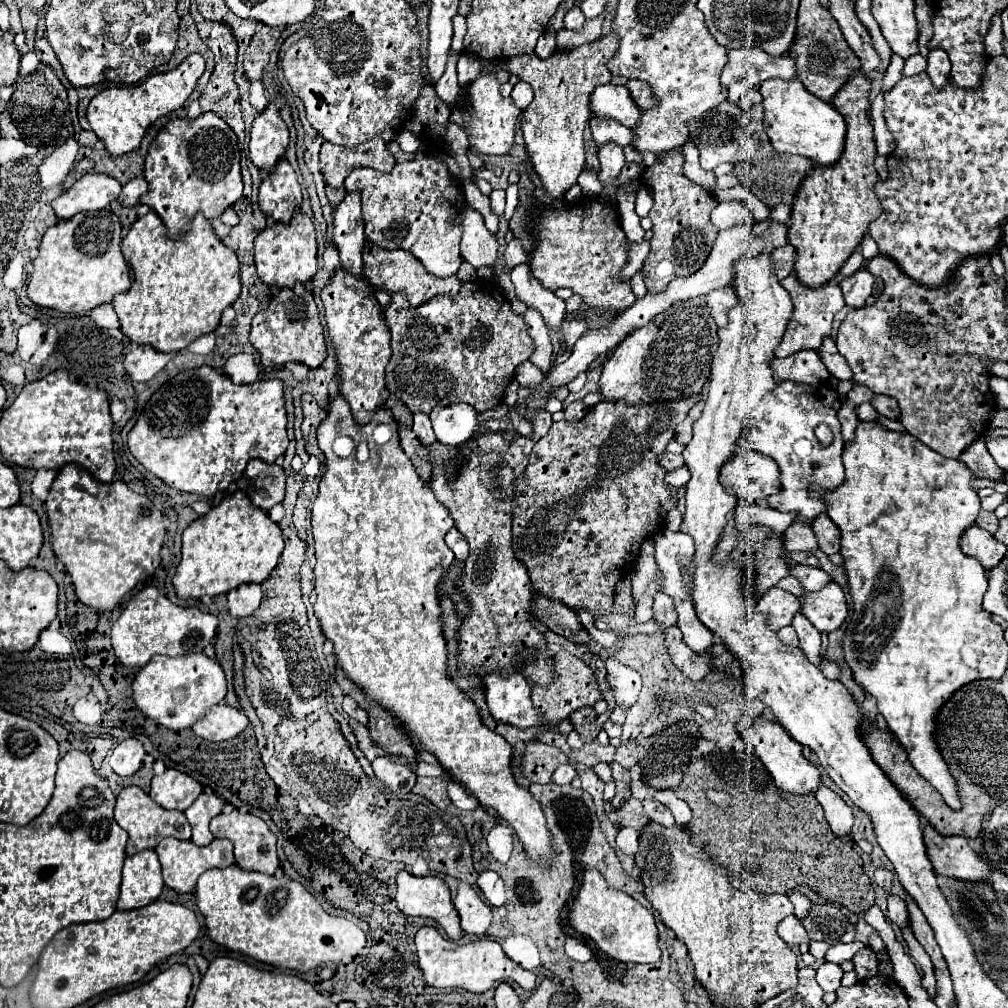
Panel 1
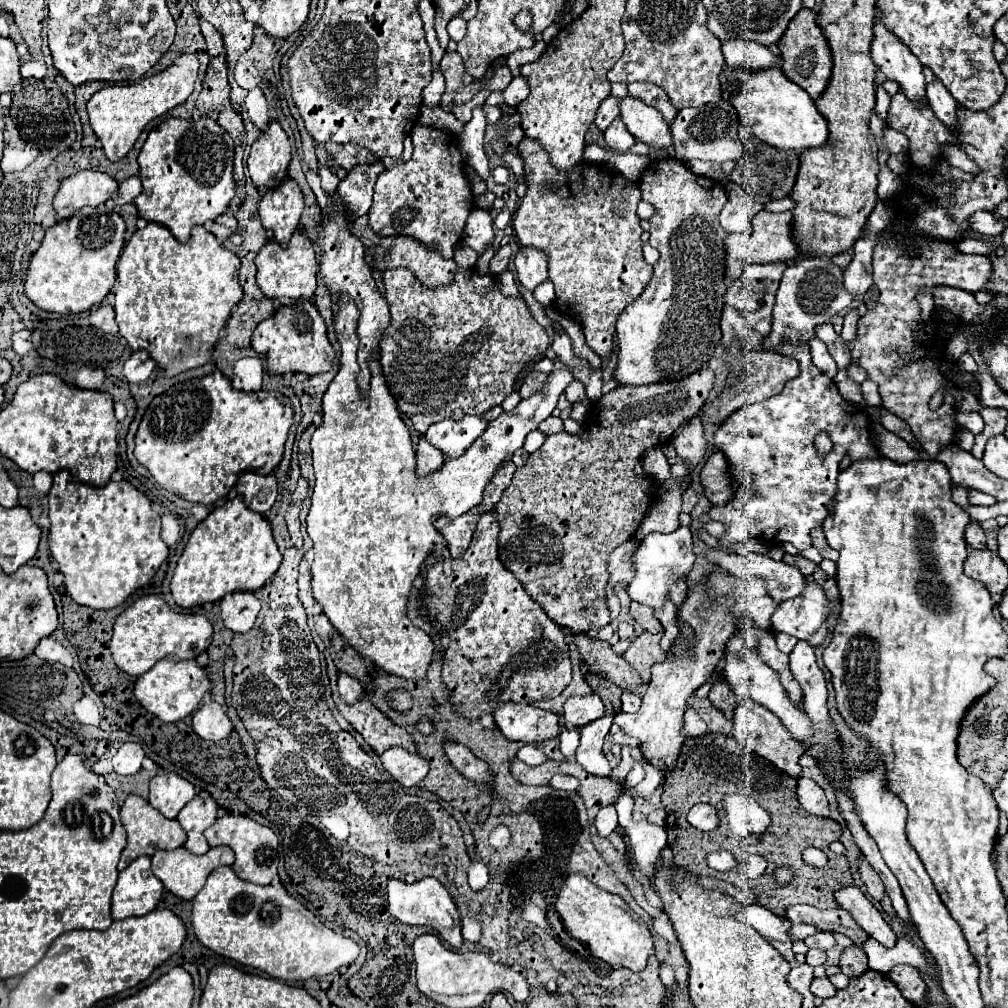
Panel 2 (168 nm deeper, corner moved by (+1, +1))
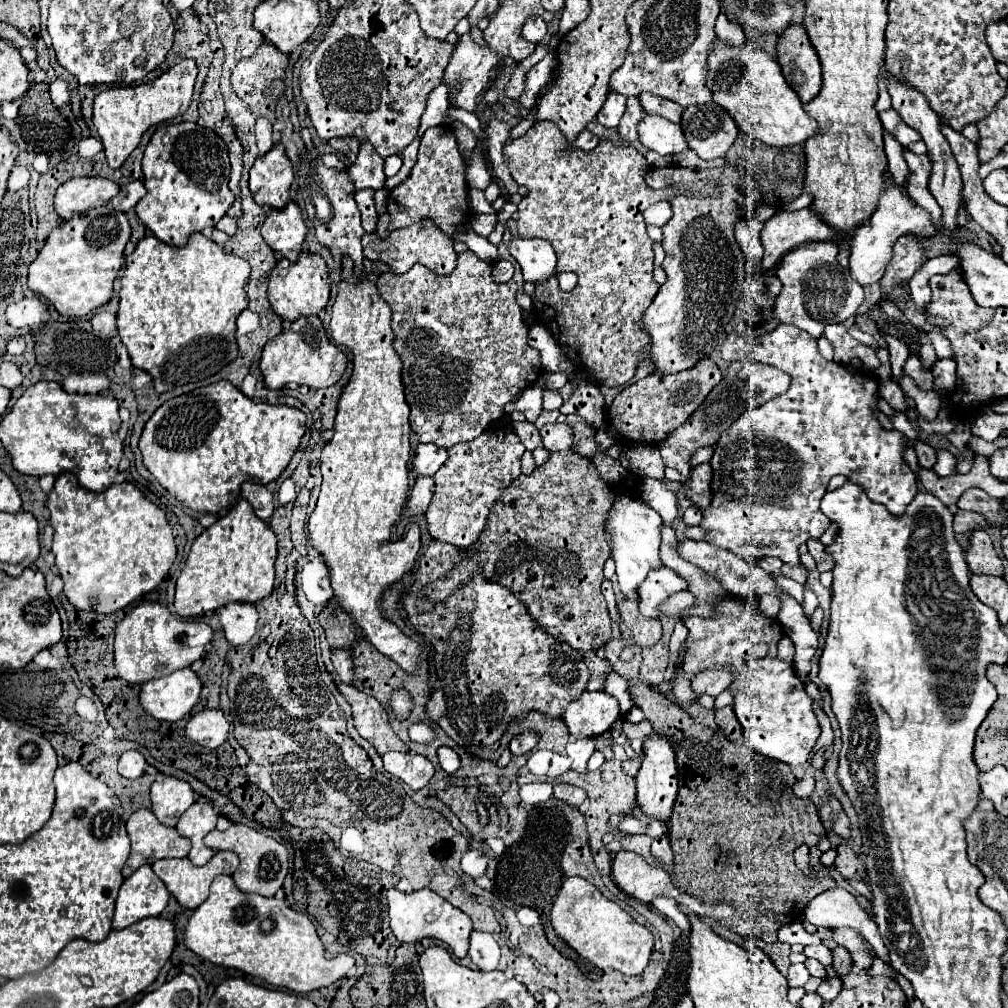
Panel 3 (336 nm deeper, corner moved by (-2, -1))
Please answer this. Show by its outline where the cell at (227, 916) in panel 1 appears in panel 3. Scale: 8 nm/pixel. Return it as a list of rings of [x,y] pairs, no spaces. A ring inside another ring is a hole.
[[[217,876],[211,884],[209,898],[187,922],[185,946],[199,958],[217,966],[241,970],[263,978],[267,984],[287,988],[297,994],[309,994],[345,978],[355,966],[355,960],[349,954],[337,954],[327,960],[315,924],[305,914],[293,912],[291,916],[291,912],[293,910],[287,908],[283,900],[243,894],[235,888],[231,876]],[[263,924],[271,924],[271,930],[263,930]]]

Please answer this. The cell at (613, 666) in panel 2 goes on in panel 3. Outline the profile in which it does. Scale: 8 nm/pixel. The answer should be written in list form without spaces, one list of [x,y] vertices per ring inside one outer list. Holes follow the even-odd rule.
[[[637,684],[629,688],[629,694],[635,706],[639,706],[645,712],[645,718],[653,724],[653,730],[671,736],[675,742],[675,760],[679,766],[679,794],[675,800],[673,818],[669,822],[669,840],[675,854],[675,868],[671,876],[673,886],[687,892],[689,896],[699,898],[705,904],[727,902],[737,910],[753,910],[749,912],[749,916],[743,914],[735,918],[721,918],[717,922],[737,932],[745,940],[751,936],[767,944],[777,942],[777,930],[783,924],[799,920],[803,908],[811,898],[835,886],[835,882],[829,878],[829,868],[819,864],[821,852],[815,848],[817,840],[825,836],[825,828],[817,816],[815,804],[809,798],[795,798],[793,784],[797,782],[797,778],[785,762],[771,760],[747,746],[733,744],[725,736],[717,736],[715,730],[709,730],[697,722],[691,722],[685,728],[687,712],[649,686]],[[741,818],[745,820],[745,826],[749,830],[749,844],[741,844]],[[801,844],[807,844],[811,850],[809,862],[815,870],[815,876],[805,876],[795,866],[793,852]]]

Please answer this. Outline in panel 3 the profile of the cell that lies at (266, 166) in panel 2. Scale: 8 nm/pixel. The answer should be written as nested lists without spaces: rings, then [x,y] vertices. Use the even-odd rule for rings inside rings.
[[[275,144],[265,156],[257,158],[249,172],[249,190],[259,206],[283,210],[289,202],[293,166],[285,156],[283,144]]]

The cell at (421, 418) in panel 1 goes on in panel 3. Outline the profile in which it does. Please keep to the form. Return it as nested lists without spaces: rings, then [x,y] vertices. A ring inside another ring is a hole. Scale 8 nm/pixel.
[[[417,478],[411,494],[409,494],[409,502],[407,502],[407,508],[405,508],[405,518],[399,522],[399,526],[407,526],[415,516],[419,514],[425,514],[429,502],[431,502],[431,496],[433,496],[433,478]]]

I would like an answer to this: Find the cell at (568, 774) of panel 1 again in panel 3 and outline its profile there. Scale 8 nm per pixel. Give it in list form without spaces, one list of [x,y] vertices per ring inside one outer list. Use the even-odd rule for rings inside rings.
[[[555,784],[553,786],[553,796],[557,800],[563,800],[565,804],[569,804],[573,808],[579,808],[583,804],[583,800],[587,798],[583,788],[577,788],[577,786],[571,786],[571,784]]]

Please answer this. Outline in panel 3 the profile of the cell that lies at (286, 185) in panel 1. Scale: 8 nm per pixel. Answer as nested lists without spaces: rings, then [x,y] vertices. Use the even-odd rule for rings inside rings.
[[[289,202],[283,210],[271,210],[263,228],[263,240],[273,252],[279,252],[289,262],[297,262],[307,236],[301,210],[295,202]]]

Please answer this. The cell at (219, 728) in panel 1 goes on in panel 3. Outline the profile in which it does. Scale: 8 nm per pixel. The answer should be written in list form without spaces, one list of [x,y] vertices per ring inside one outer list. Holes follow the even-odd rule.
[[[201,710],[185,726],[187,738],[209,750],[215,750],[227,740],[227,730],[229,722],[221,710]]]

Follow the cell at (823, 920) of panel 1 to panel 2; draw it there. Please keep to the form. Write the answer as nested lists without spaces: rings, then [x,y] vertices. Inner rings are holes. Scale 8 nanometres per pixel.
[[[816,932],[814,936],[806,938],[804,944],[808,948],[820,948],[820,950],[830,950],[832,946],[836,946],[836,938],[830,932]]]

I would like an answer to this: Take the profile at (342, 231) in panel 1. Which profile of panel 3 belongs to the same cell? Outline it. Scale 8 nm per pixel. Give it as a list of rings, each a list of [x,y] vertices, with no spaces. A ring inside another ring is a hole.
[[[361,144],[357,162],[349,166],[349,174],[355,182],[355,188],[373,188],[379,190],[385,186],[385,174],[383,174],[383,164],[385,160],[375,152],[371,144]]]

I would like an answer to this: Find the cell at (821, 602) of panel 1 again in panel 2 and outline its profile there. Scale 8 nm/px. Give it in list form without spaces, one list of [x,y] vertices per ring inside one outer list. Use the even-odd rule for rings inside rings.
[[[808,582],[806,590],[778,606],[772,616],[776,632],[786,632],[798,640],[808,640],[830,616],[830,600],[824,588],[816,582]]]

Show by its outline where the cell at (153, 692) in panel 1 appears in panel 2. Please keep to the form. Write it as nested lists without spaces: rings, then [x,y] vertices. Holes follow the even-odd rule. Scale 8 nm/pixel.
[[[166,656],[136,680],[134,696],[150,714],[154,714],[162,722],[178,722],[192,714],[212,688],[214,682],[196,660],[176,660],[172,656]]]

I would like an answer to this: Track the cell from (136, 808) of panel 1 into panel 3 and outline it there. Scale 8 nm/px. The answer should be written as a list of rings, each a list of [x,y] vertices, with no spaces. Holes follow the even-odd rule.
[[[137,810],[127,820],[131,854],[123,866],[123,878],[129,878],[139,866],[161,858],[183,858],[189,854],[189,840],[175,828],[163,826],[151,810]]]

